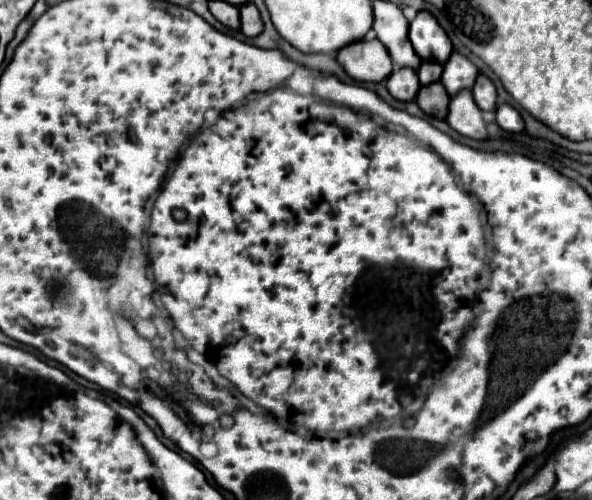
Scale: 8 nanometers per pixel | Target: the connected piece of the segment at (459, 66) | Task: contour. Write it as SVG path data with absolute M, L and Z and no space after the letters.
M453 52L447 60L447 64L443 66L441 82L453 98L453 94L459 94L461 90L471 90L473 82L477 80L477 74L479 74L479 70L475 64L471 64L465 56Z

